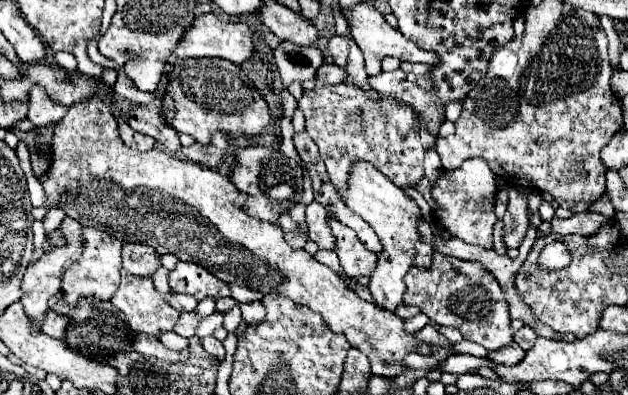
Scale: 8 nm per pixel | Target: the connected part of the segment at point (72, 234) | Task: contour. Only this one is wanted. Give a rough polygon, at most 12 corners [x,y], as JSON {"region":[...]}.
{"region":[[66,217],[64,247],[26,269],[22,305],[40,331],[62,273],[82,253],[82,225]]}

